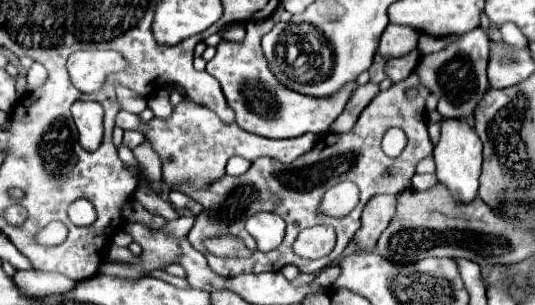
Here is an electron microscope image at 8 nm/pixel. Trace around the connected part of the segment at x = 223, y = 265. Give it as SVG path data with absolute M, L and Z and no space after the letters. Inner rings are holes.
M413 72L411 78L393 84L389 90L379 92L371 104L361 112L357 124L353 126L351 132L347 134L327 134L323 136L307 154L299 156L293 164L283 164L279 160L273 158L257 158L253 160L251 168L241 174L241 176L223 176L221 180L213 182L207 188L199 188L197 192L185 186L173 186L173 190L181 190L185 194L189 194L191 198L195 198L197 202L201 202L205 206L205 212L197 216L193 230L189 232L187 240L191 242L191 246L195 250L203 250L203 254L207 254L207 262L211 266L213 272L217 272L219 276L237 276L237 274L245 274L245 272L269 272L269 270L281 270L287 264L297 266L301 272L321 272L323 268L327 268L335 258L341 256L341 252L345 250L345 246L353 240L355 232L361 226L361 210L365 208L365 204L375 196L375 194L401 194L401 192L389 192L389 176L401 178L401 176L413 176L415 174L415 164L429 156L433 152L433 144L429 140L427 134L427 122L425 122L425 98L429 96L429 92L419 84L417 74ZM415 88L417 96L413 100L409 100L405 96L407 90ZM389 128L403 128L409 144L407 148L401 152L399 158L389 158L385 156L385 164L389 160L391 164L391 174L383 174L383 150L381 150L381 138ZM343 180L351 180L359 186L361 190L361 200L357 204L357 208L353 212L349 212L343 218L327 218L323 214L319 214L319 202L325 194L325 190L329 190L331 186L335 186L335 182L343 182ZM255 212L277 212L279 216L283 216L283 220L287 222L287 234L285 240L279 248L271 250L271 252L261 252L257 250L255 240L249 236L249 232L245 230L245 220L255 214ZM317 224L329 224L335 228L337 232L337 246L335 250L319 260L305 260L293 254L293 242L297 238L297 234L303 228L311 228ZM223 234L235 234L241 236L247 244L247 248L251 250L249 258L219 258L213 256L205 250L203 240L209 236L223 236Z

